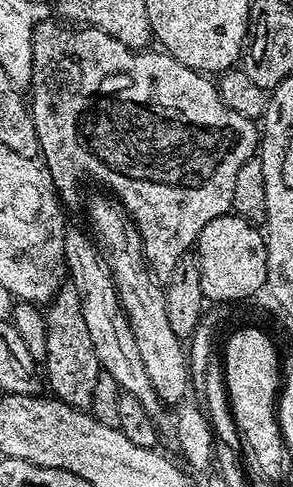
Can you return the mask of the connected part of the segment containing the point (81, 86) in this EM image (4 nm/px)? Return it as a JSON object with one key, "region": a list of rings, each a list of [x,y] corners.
{"region":[[[62,21],[53,22],[39,22],[34,29],[34,76],[28,88],[28,106],[32,121],[36,125],[41,162],[50,172],[50,180],[54,182],[54,189],[58,192],[58,198],[63,204],[70,203],[77,197],[78,175],[91,175],[92,178],[99,179],[107,187],[103,188],[125,207],[126,212],[137,225],[142,238],[142,252],[146,254],[150,270],[155,276],[169,277],[172,269],[176,269],[179,261],[197,244],[200,229],[204,229],[208,221],[216,221],[216,217],[231,214],[234,206],[236,173],[240,173],[244,161],[255,158],[260,147],[259,124],[230,109],[223,101],[213,78],[207,77],[201,71],[193,71],[190,67],[184,66],[161,49],[134,50],[116,41],[116,37],[95,27],[85,25],[73,27]]]}

